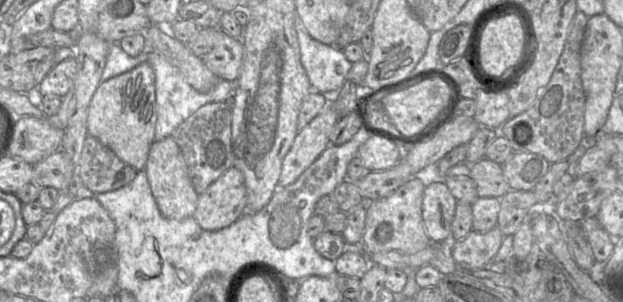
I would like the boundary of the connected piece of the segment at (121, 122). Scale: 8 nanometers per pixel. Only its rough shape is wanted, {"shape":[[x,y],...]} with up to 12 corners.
{"shape":[[148,62],[100,82],[87,133],[136,171],[157,121]]}

